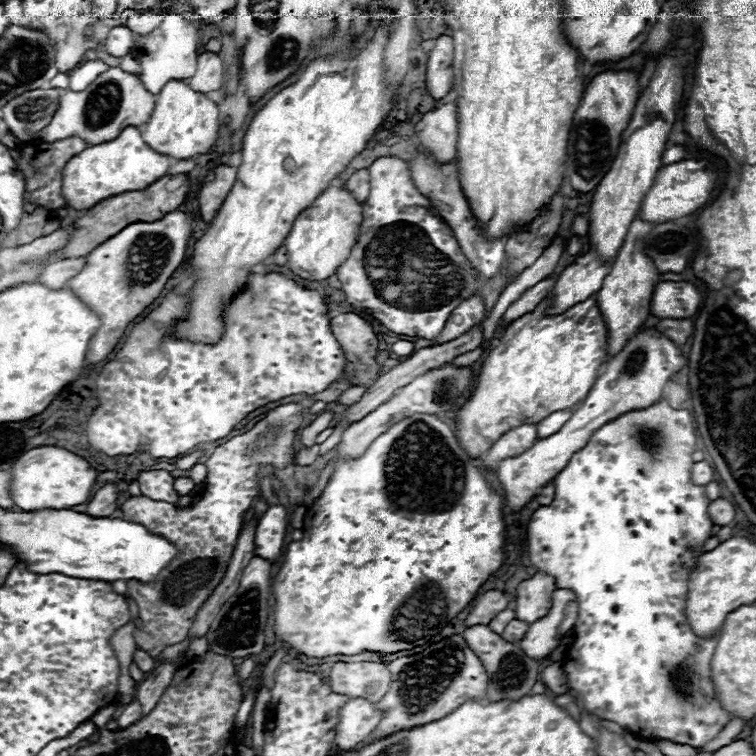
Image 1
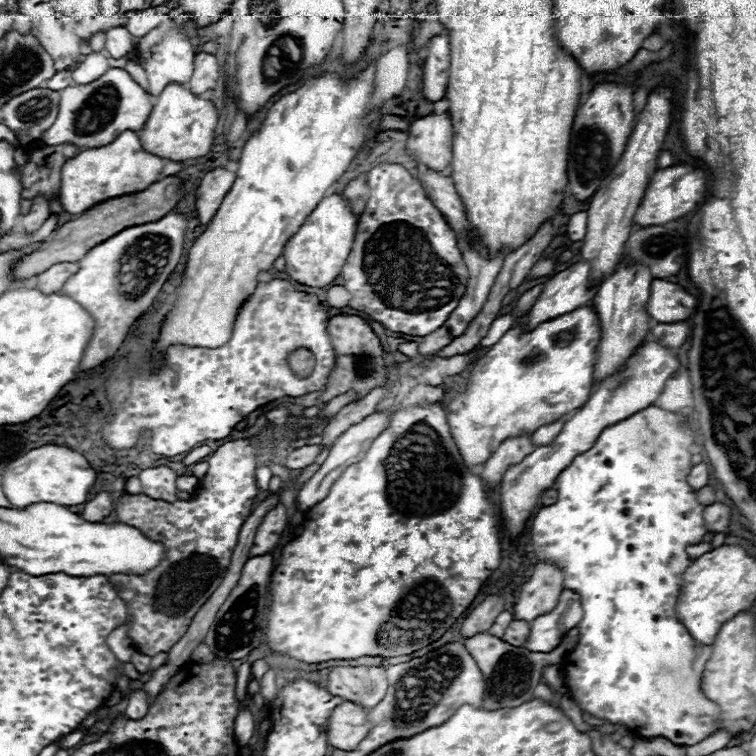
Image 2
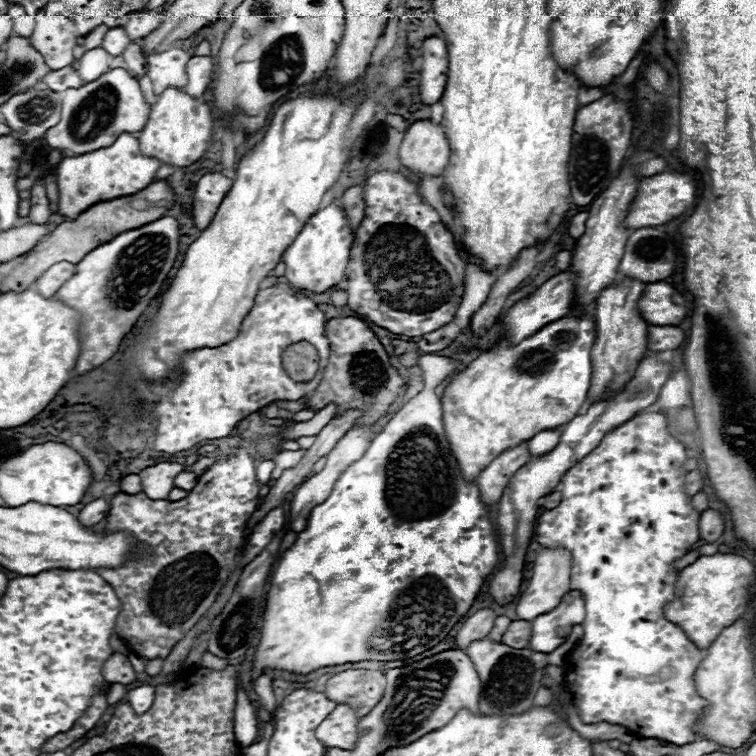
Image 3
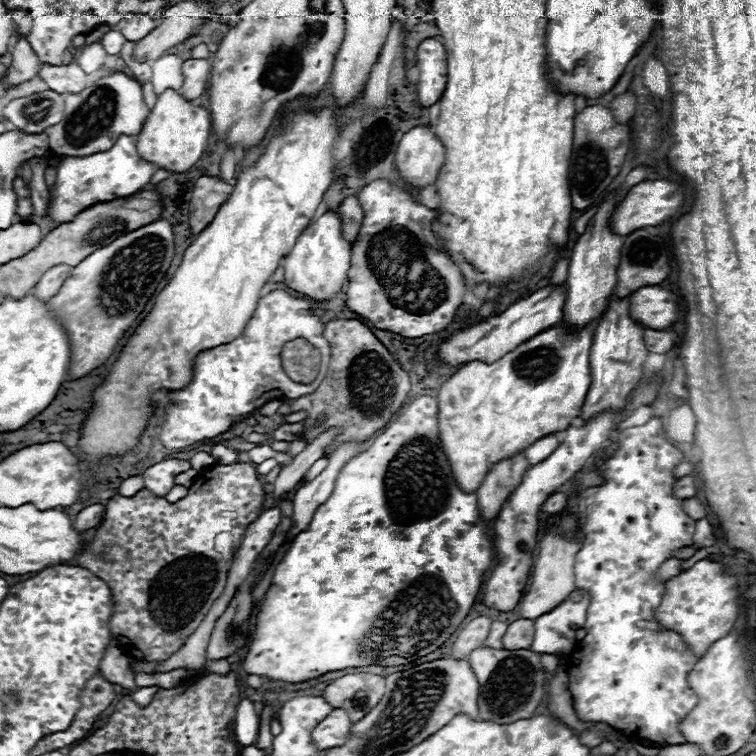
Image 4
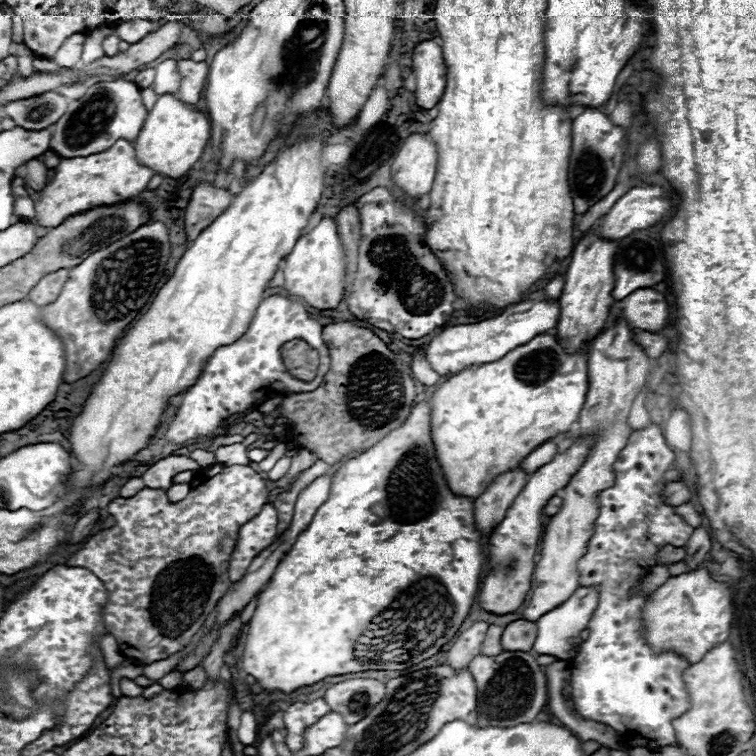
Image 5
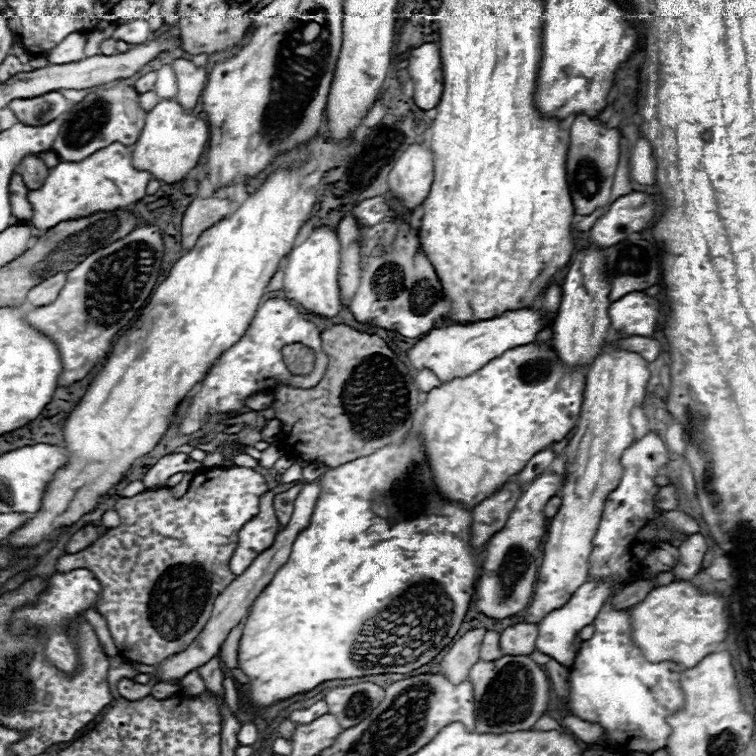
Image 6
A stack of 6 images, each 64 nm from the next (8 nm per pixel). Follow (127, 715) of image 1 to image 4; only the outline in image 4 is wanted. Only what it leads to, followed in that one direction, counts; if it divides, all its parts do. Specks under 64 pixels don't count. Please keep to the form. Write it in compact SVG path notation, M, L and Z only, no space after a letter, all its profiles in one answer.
M148 686L148 688L140 688L140 690L136 690L136 692L130 694L130 696L136 700L136 704L146 706L146 704L154 698L156 692L158 692L158 686Z

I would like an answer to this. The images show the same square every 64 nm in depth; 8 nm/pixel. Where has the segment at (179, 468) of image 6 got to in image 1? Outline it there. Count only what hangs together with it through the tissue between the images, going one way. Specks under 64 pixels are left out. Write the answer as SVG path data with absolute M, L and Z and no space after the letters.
M168 470L140 472L138 482L140 482L142 494L152 498L152 500L164 500L170 504L180 500L180 494L174 490L174 478Z

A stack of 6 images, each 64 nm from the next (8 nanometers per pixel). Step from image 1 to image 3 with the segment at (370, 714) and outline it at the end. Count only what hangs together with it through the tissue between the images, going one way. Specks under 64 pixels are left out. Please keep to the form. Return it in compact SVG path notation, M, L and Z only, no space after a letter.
M346 704L334 708L334 712L316 728L316 738L326 748L352 748L358 740L358 722L354 710Z

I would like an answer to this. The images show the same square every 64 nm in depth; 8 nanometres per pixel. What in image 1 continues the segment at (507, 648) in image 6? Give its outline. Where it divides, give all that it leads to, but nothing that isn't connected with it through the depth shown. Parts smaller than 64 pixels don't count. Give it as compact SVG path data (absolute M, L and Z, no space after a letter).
M512 620L506 628L504 628L504 632L502 632L502 638L506 640L506 642L512 642L512 644L518 644L522 638L524 638L524 634L528 632L528 622L522 622L522 620Z

